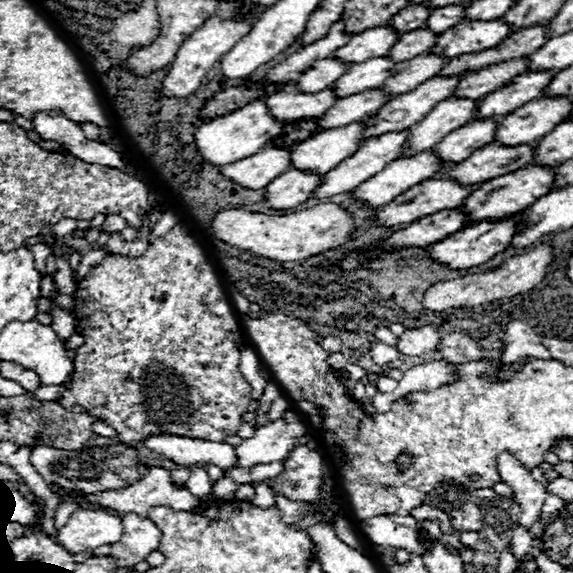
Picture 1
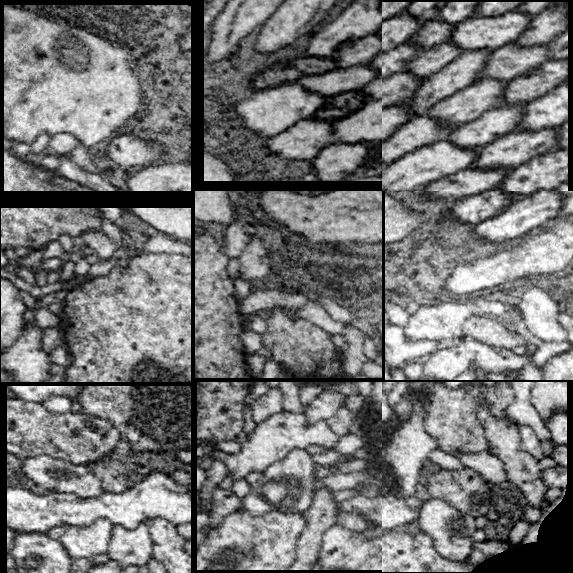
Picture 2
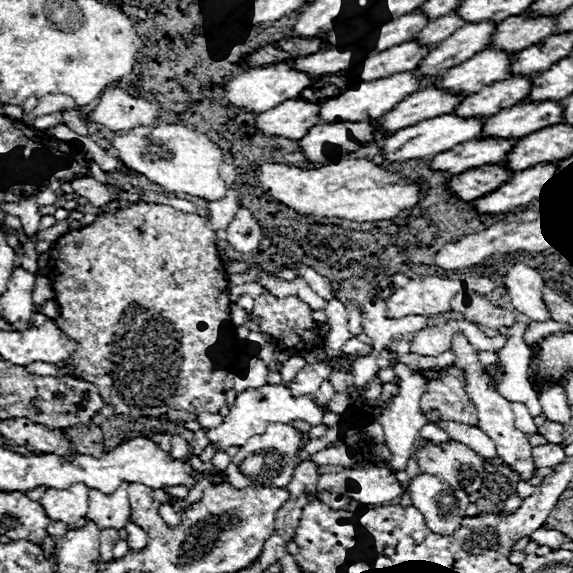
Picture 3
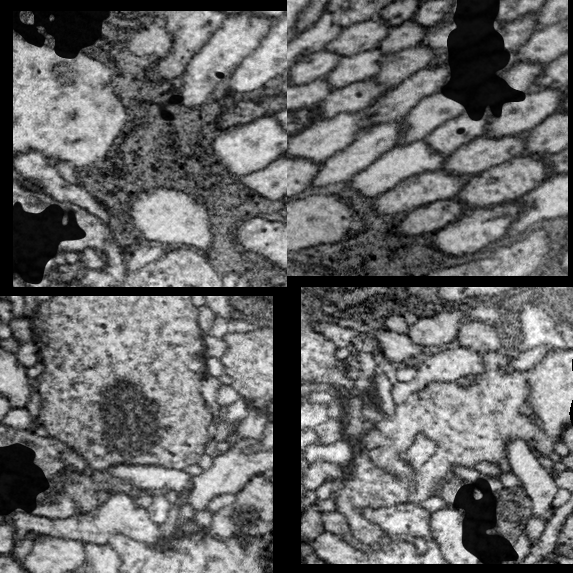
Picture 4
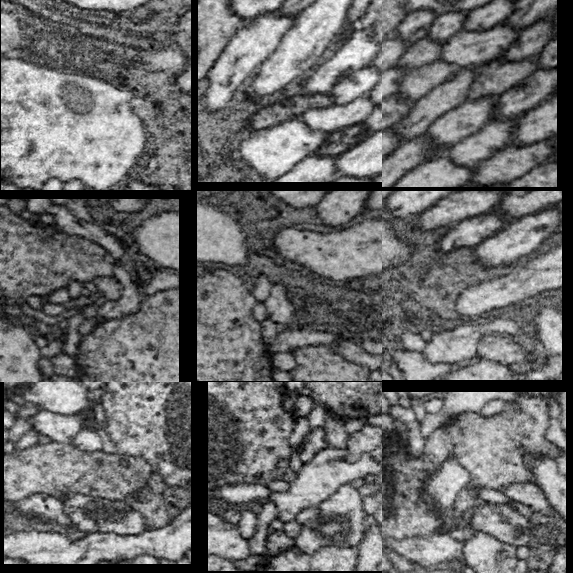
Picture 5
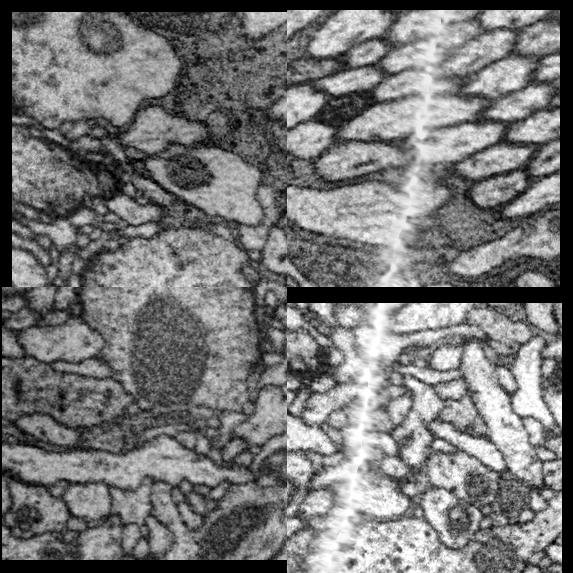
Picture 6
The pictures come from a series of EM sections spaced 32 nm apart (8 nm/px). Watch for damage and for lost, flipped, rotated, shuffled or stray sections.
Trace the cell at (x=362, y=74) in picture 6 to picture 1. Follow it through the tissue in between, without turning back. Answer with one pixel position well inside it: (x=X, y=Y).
(x=285, y=107)

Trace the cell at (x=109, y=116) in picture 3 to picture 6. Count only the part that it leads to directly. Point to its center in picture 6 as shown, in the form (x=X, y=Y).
(x=154, y=129)

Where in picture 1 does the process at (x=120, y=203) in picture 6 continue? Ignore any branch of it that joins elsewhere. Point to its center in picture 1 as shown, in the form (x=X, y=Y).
(x=113, y=225)

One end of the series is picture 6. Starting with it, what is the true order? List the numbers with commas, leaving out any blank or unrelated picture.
6, 3, 2, 5, 4, 1

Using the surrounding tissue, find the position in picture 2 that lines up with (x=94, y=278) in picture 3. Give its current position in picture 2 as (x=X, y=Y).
(x=105, y=327)

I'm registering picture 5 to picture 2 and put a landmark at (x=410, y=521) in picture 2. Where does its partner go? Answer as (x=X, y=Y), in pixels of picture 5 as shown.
(x=453, y=555)

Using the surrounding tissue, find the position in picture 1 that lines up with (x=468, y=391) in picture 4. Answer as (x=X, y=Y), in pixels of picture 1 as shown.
(x=450, y=401)

